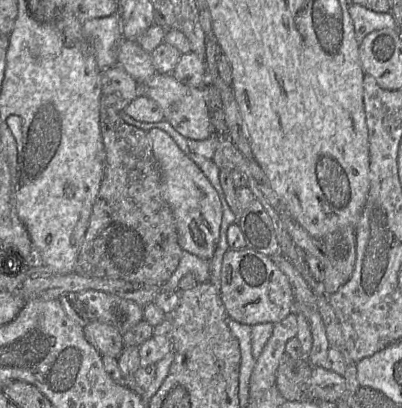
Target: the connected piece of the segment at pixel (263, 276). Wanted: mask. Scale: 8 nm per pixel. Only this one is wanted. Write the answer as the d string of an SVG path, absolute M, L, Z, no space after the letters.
M228 249L223 257L220 295L228 316L244 325L279 323L294 311L294 296L286 275L272 258L254 250Z

